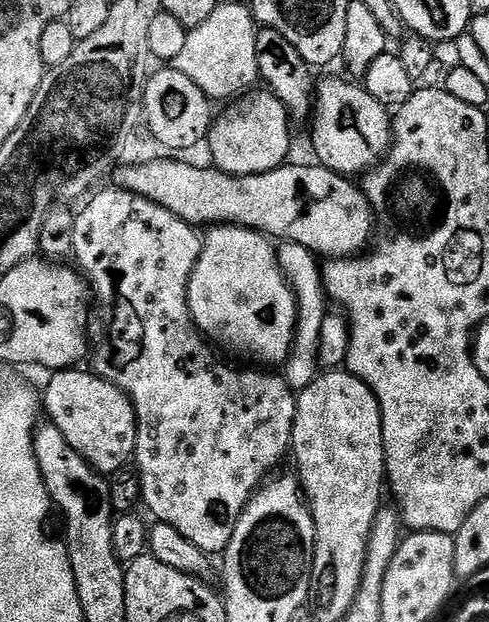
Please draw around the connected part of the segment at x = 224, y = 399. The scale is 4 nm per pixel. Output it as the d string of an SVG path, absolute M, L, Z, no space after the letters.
M116 188L116 190L103 190L100 189L98 193L94 195L95 199L92 200L91 203L88 204L87 207L82 211L81 209L75 215L75 231L73 232L73 240L75 241L75 248L73 251L74 257L77 259L79 257L79 262L84 266L85 269L88 270L91 274L100 274L101 277L104 278L107 283L103 286L103 294L107 298L111 298L107 302L107 306L111 310L103 310L99 315L92 317L89 322L89 342L93 349L89 354L89 362L92 362L94 373L98 374L99 377L105 379L107 382L112 382L114 386L118 386L120 390L123 391L124 394L127 395L128 398L131 399L131 404L133 407L134 417L137 419L137 429L139 432L139 439L135 442L135 453L133 455L134 465L139 465L137 467L137 473L139 476L139 488L144 499L147 498L155 498L156 506L155 506L155 514L160 523L167 523L171 526L175 526L176 529L179 530L181 536L183 538L190 538L192 540L198 540L208 532L210 532L214 537L219 538L223 543L227 543L230 538L233 536L233 532L235 531L235 525L237 524L237 520L243 514L243 510L247 507L247 503L250 502L251 497L258 491L259 487L263 485L265 479L272 473L271 469L274 468L275 465L278 464L279 461L282 460L283 457L288 457L289 447L291 444L291 433L293 432L293 428L295 427L295 404L297 401L296 391L292 390L290 384L287 383L286 377L279 376L279 378L274 378L274 373L264 372L259 368L247 368L251 370L247 370L245 372L241 372L239 370L230 370L229 367L226 366L223 362L218 362L215 359L216 351L212 349L210 345L205 341L204 335L201 333L198 326L195 325L195 319L191 316L191 311L186 307L186 295L188 282L192 276L192 270L195 267L196 260L199 259L200 252L202 250L202 237L200 233L192 226L187 225L187 223L182 222L180 218L174 218L168 210L163 210L160 205L157 205L153 201L149 201L147 198L143 198L137 194L132 193L131 191L124 190L122 188Z

